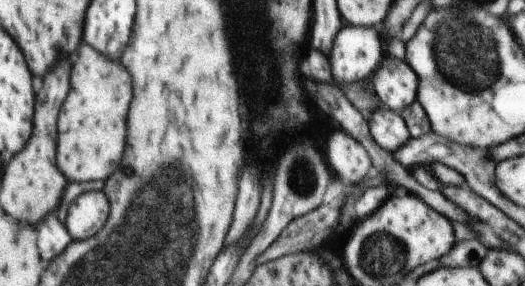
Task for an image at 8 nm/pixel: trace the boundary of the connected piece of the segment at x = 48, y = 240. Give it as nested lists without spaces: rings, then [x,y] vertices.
[[[47,216],[39,228],[39,238],[37,238],[37,246],[39,246],[39,252],[41,252],[41,258],[51,262],[53,258],[57,258],[69,242],[71,242],[71,236],[69,232],[65,230],[65,226],[55,218],[55,216]]]

